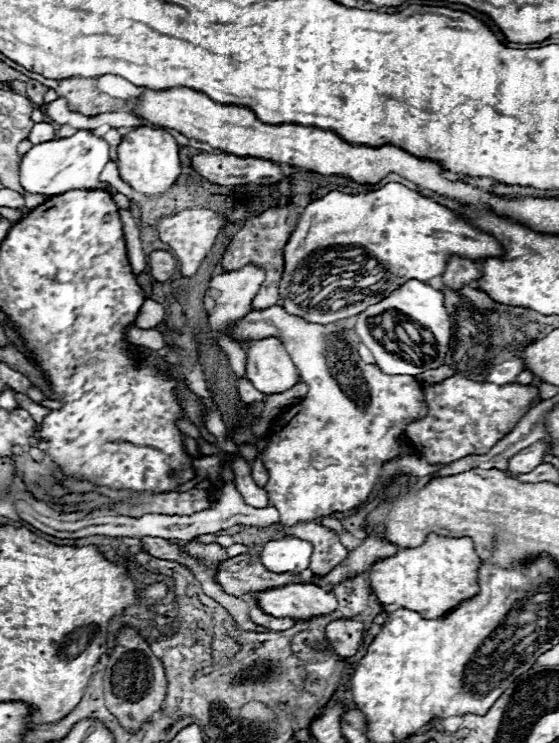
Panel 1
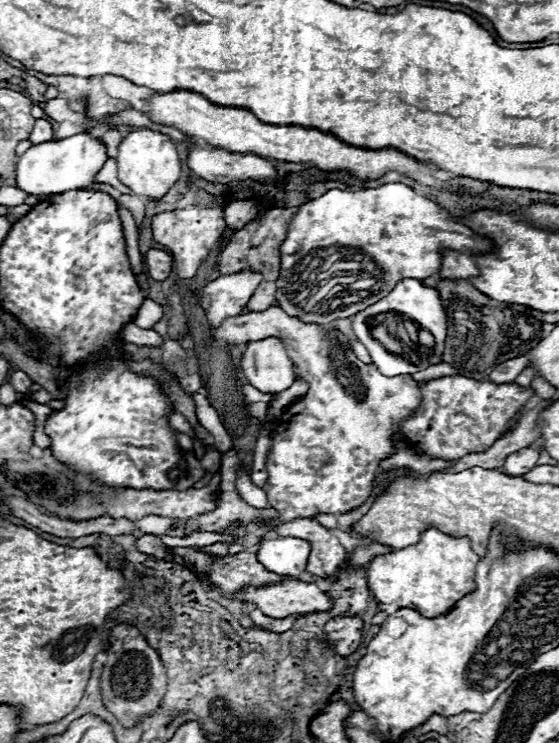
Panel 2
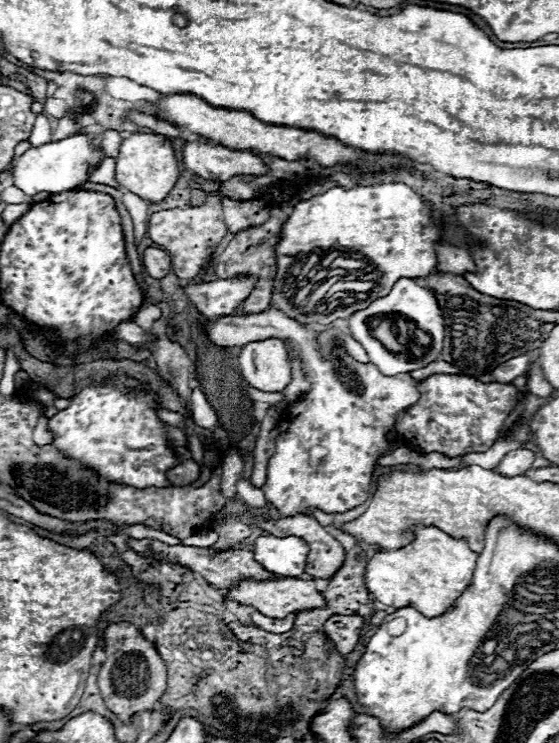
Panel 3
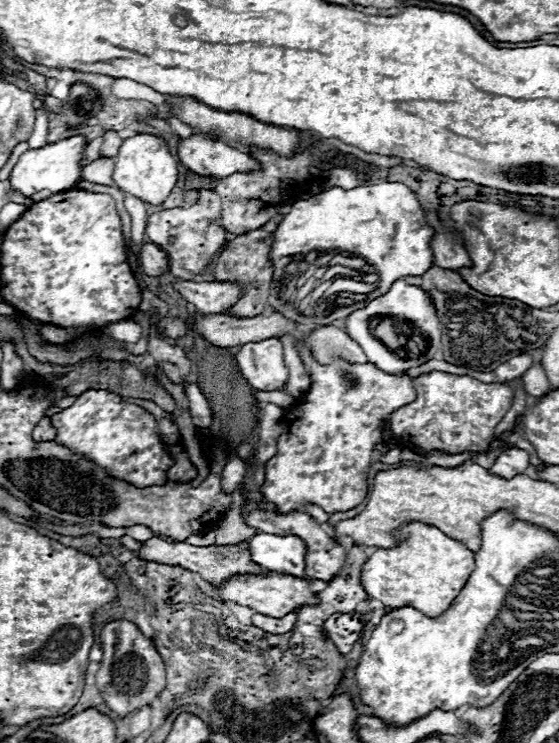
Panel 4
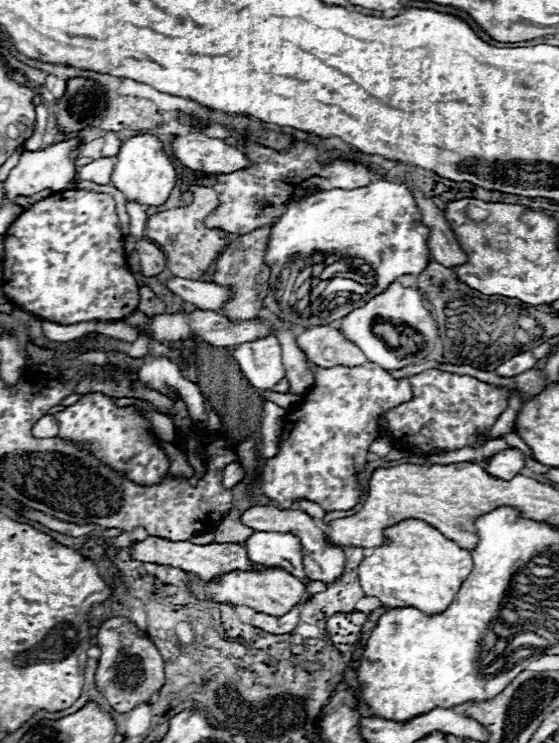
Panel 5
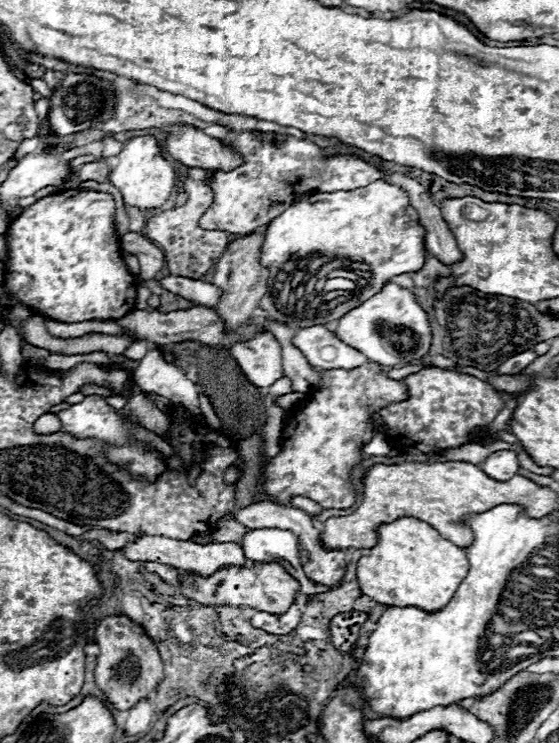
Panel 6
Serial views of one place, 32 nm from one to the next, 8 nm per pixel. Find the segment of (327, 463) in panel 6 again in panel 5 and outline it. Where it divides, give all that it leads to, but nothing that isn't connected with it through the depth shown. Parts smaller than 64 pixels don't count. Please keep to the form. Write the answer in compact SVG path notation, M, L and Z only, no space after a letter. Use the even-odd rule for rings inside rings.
M306 358L312 374L314 386L302 400L286 414L286 430L278 442L278 454L266 460L262 470L262 492L278 504L278 508L294 508L298 500L310 500L320 504L326 512L330 510L350 510L364 496L364 484L360 482L360 472L368 462L368 448L380 436L378 418L390 408L412 400L412 388L408 378L392 378L380 366L366 362L362 366L330 366L320 368Z

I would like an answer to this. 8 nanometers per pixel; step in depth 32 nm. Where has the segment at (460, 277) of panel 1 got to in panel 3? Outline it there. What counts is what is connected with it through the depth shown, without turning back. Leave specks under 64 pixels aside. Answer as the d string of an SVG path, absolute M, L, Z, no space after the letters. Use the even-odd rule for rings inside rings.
M440 242L436 246L436 252L438 252L438 270L456 276L464 276L466 272L476 272L476 264L468 254L468 250Z

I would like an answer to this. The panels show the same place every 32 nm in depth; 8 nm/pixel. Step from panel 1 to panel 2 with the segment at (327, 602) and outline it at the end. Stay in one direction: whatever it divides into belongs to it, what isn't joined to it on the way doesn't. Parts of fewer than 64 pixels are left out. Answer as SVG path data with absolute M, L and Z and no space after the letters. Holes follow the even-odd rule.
M286 580L264 588L246 588L244 592L234 594L234 598L254 602L258 610L272 618L300 618L310 612L326 612L334 606L334 600L328 598L314 582L302 580Z

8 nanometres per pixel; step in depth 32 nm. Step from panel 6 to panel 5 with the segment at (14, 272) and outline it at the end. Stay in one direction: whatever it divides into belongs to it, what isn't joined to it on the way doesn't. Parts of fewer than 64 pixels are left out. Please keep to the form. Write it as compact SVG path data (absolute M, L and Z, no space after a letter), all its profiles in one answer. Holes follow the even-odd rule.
M66 190L26 208L4 234L2 292L8 300L32 316L64 326L88 320L120 320L126 316L126 306L132 306L134 312L138 308L140 294L134 274L126 264L124 238L114 198L102 192Z

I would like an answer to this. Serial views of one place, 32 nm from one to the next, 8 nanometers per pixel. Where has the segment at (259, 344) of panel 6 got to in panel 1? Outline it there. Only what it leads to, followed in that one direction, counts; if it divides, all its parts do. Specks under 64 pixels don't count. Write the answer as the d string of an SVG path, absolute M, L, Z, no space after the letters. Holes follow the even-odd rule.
M278 338L252 342L248 348L246 378L264 394L282 394L302 380L296 364Z

